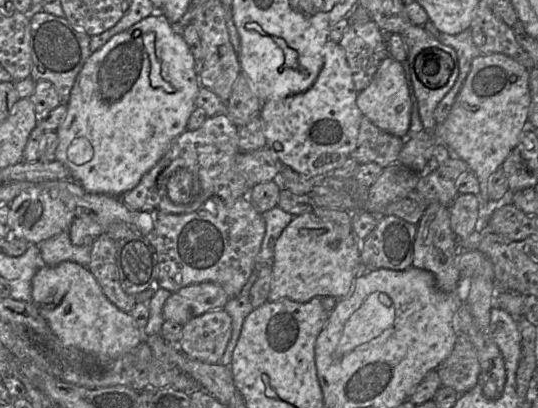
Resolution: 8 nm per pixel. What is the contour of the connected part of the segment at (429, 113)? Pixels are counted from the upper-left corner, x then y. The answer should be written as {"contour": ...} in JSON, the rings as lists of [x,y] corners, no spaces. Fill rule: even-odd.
{"contour":[[[455,64],[448,82],[441,88],[431,89],[424,86],[417,79],[415,74],[415,67],[413,69],[410,68],[410,86],[417,102],[419,116],[423,125],[423,129],[432,130],[437,124],[434,119],[434,111],[439,102],[454,86],[458,75],[459,66],[458,64]]]}

